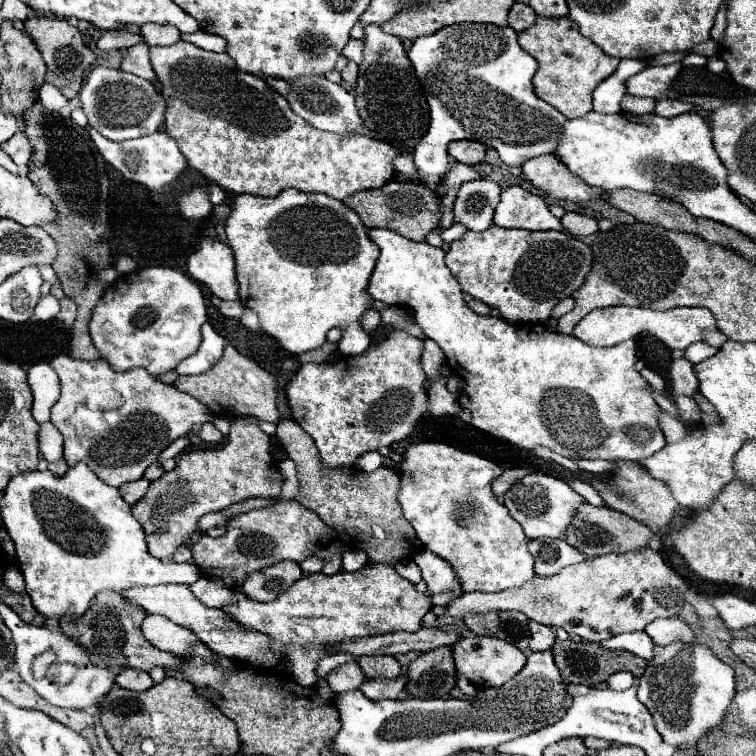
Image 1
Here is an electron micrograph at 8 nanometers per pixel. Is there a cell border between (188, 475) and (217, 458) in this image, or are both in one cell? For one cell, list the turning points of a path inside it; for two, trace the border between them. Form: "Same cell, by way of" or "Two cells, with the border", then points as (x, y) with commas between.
Same cell, by way of (206, 475)

